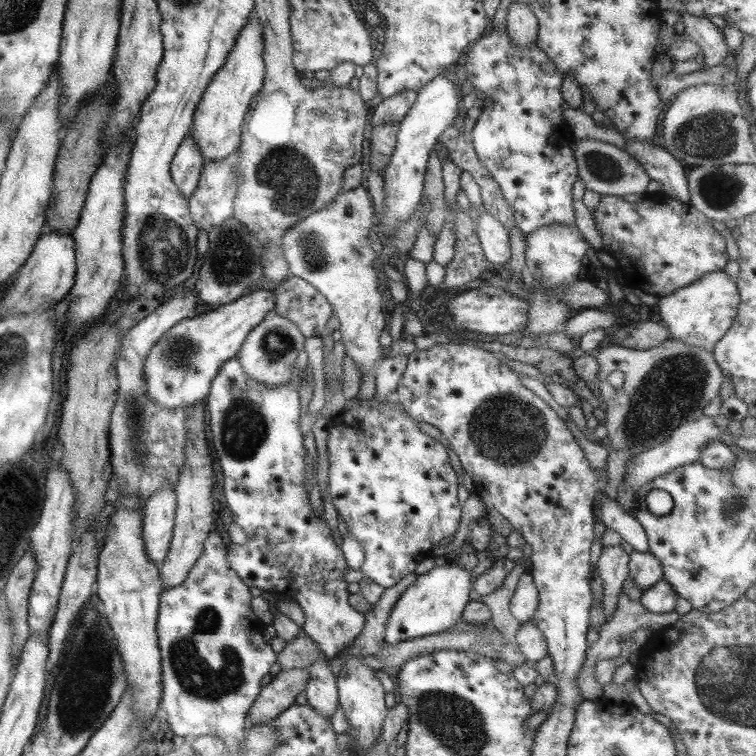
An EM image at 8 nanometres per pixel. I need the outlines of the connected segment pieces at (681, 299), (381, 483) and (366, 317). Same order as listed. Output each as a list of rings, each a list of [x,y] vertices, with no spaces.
[[[723,269],[703,274],[699,280],[691,282],[689,286],[683,286],[683,288],[658,297],[658,299],[657,314],[661,318],[662,325],[667,328],[669,338],[683,342],[693,352],[695,350],[707,350],[707,352],[713,350],[715,342],[731,326],[740,301],[736,284],[730,280]]]
[[[373,394],[371,398],[366,401],[377,401],[377,403],[383,403],[385,407],[380,409],[372,409],[368,406],[357,406],[346,412],[341,412],[337,416],[331,419],[331,423],[327,426],[328,436],[326,444],[326,452],[328,454],[328,482],[327,491],[329,501],[333,508],[335,508],[338,518],[341,518],[343,524],[347,528],[347,533],[353,536],[356,542],[359,542],[361,549],[363,550],[363,562],[358,570],[364,577],[369,578],[383,588],[389,588],[394,584],[397,584],[403,576],[409,573],[413,573],[415,566],[421,562],[426,556],[434,554],[439,550],[439,541],[443,538],[452,539],[453,534],[457,530],[457,524],[459,524],[459,518],[461,518],[461,504],[457,501],[457,476],[453,472],[451,464],[449,464],[449,458],[447,457],[446,445],[441,441],[431,439],[429,436],[425,436],[423,432],[419,431],[417,422],[406,416],[404,409],[393,402],[392,396],[387,397],[387,400],[381,400],[378,394]]]
[[[362,185],[335,195],[330,204],[322,210],[311,212],[309,216],[301,218],[293,226],[289,226],[281,236],[281,255],[287,261],[289,275],[307,281],[317,289],[332,306],[333,315],[339,321],[336,336],[344,346],[344,353],[355,364],[360,374],[371,374],[375,378],[375,362],[382,357],[383,349],[379,342],[379,334],[385,328],[385,315],[381,311],[381,296],[377,291],[377,275],[373,259],[375,254],[369,246],[372,238],[371,224],[373,224],[374,206],[367,189]]]

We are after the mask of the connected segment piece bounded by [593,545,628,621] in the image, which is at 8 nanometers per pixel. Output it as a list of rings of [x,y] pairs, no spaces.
[[[619,545],[602,548],[593,572],[602,580],[601,614],[608,621],[616,609],[617,594],[621,591],[621,584],[628,576],[628,556]]]

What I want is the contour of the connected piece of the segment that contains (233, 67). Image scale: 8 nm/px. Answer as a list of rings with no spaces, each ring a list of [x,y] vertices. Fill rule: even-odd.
[[[248,17],[229,51],[226,62],[211,78],[209,84],[206,84],[193,113],[192,125],[189,127],[188,136],[195,140],[195,146],[199,148],[204,163],[219,162],[227,154],[231,154],[231,150],[237,148],[245,113],[263,85],[263,28],[259,24],[259,18],[255,23],[251,23],[251,18]]]

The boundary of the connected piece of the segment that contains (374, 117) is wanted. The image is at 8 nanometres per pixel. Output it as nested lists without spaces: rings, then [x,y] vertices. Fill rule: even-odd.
[[[403,90],[389,98],[376,100],[372,107],[370,125],[373,127],[387,122],[399,122],[409,111],[416,96],[415,90]]]

